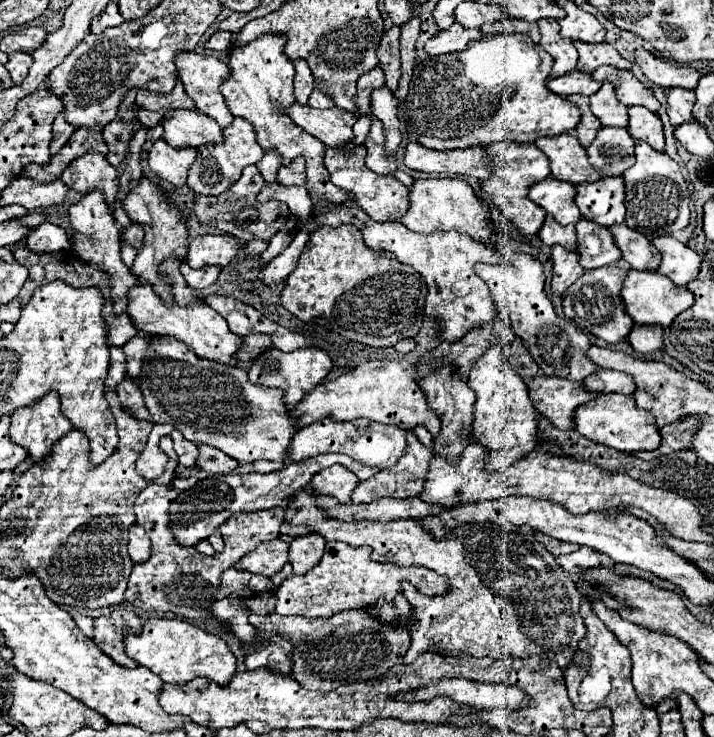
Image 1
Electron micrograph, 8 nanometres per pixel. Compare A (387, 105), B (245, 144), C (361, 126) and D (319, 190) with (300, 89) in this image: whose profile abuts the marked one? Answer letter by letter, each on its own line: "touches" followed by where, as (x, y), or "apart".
A: apart
B: apart
C: apart
D: touches (293, 80)

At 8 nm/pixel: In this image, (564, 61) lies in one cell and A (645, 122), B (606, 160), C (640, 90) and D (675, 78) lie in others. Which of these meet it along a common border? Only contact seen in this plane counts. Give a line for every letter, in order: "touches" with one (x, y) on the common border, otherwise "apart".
A: apart
B: apart
C: apart
D: apart

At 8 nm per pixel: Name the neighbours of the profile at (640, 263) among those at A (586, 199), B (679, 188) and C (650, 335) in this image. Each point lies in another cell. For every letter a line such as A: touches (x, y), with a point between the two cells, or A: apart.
A: touches (616, 224)
B: touches (637, 231)
C: apart

